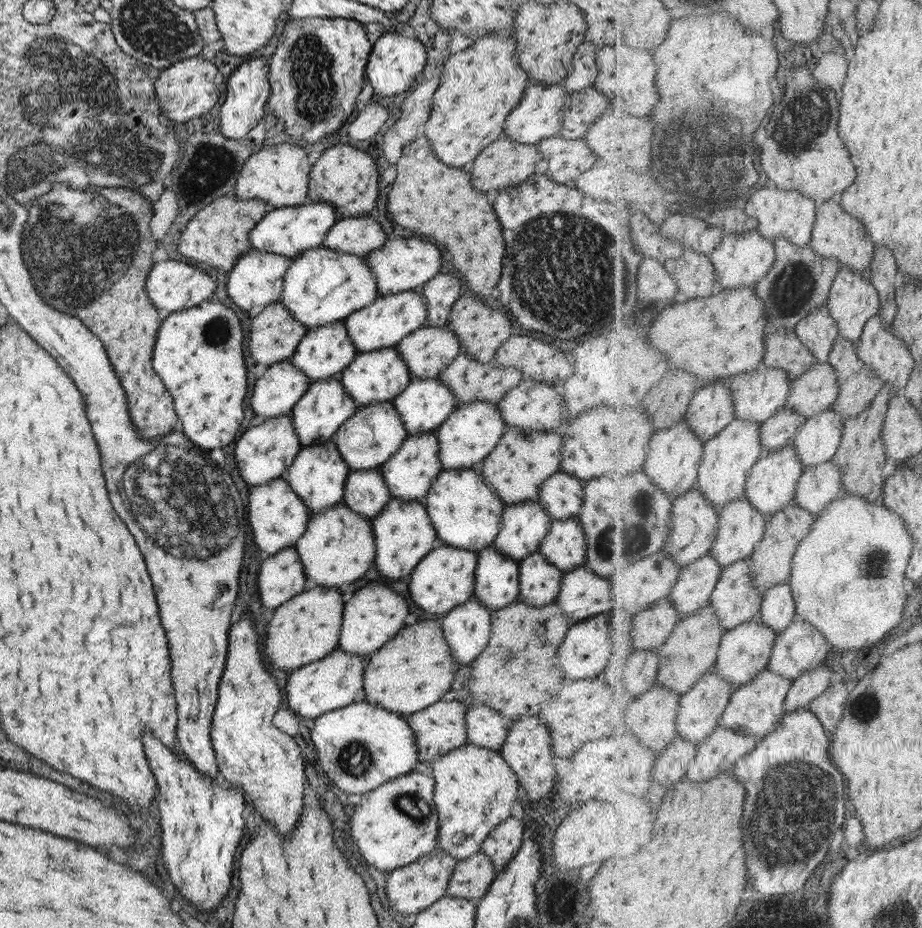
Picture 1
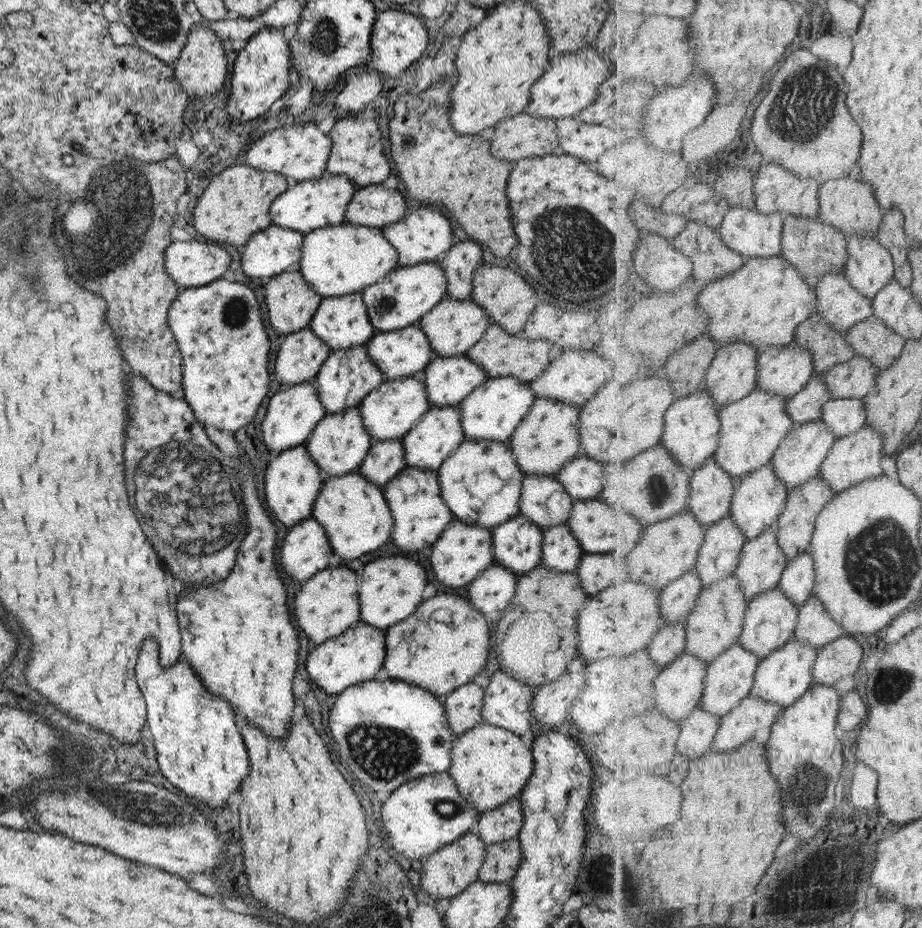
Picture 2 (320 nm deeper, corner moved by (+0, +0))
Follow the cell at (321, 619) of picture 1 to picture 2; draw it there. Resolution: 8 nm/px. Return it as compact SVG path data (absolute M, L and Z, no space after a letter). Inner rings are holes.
M326 567L313 574L305 581L295 594L295 606L291 614L299 626L299 630L307 636L307 640L315 645L321 644L334 636L339 636L346 628L353 627L360 620L360 606L357 602L357 578L349 568Z

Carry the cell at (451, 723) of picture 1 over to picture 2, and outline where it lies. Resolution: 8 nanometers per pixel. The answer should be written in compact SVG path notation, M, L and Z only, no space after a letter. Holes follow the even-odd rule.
M475 682L459 686L441 699L445 707L447 724L455 736L463 734L469 728L481 722L483 688Z

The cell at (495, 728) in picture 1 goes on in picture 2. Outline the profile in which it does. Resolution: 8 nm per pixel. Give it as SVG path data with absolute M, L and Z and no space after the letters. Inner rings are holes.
M497 669L483 692L481 721L521 736L535 730L529 714L534 690Z

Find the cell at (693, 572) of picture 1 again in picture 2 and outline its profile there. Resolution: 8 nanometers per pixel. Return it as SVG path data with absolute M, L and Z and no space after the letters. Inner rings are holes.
M731 516L707 529L695 568L704 582L704 588L734 574L740 565L746 542L744 532Z

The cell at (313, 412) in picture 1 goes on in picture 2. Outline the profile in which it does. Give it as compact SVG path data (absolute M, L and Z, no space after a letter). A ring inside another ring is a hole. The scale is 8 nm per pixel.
M364 344L357 348L337 350L323 361L317 374L313 378L318 399L323 405L325 415L334 412L344 411L345 408L359 405L360 400L378 384L383 381L381 371L378 371L376 364L367 358L367 350Z

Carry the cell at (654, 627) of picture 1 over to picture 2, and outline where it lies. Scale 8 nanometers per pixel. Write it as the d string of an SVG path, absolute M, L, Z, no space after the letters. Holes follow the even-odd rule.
M691 570L687 574L680 576L679 579L669 583L661 590L660 596L663 620L671 623L677 623L681 620L685 621L696 607L697 599L700 597L701 591L703 590L704 582L697 570Z

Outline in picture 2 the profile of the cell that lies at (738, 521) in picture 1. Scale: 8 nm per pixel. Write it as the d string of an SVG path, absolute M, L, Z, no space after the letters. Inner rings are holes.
M772 463L750 472L736 482L730 516L744 532L747 541L757 538L766 528L777 525L788 503L789 490L785 485Z

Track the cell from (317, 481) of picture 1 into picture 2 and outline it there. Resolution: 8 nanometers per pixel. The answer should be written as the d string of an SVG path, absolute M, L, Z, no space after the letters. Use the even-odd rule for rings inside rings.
M353 405L344 411L324 414L323 418L313 427L307 440L304 442L309 456L317 463L323 480L332 476L339 476L355 471L367 454L373 443L369 433L364 429L360 406Z

